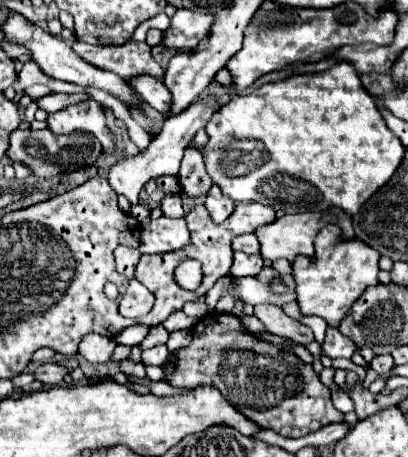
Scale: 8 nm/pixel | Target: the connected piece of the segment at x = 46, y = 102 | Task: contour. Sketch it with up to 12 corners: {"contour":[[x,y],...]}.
{"contour":[[51,93],[37,99],[37,107],[53,113],[71,103],[87,101],[89,95]]}

